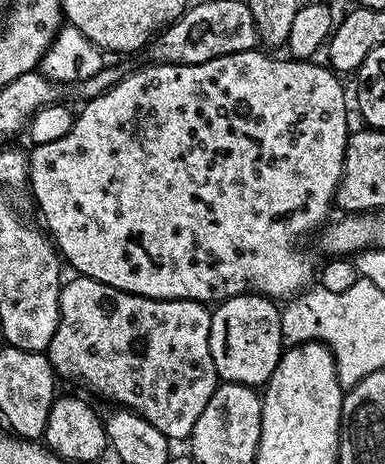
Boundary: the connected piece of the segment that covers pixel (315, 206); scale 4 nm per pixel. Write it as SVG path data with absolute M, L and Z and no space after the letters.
M253 49L236 55L220 55L216 59L208 59L208 63L195 65L143 64L143 69L127 72L120 83L104 95L89 98L83 104L86 106L77 110L68 135L60 135L60 139L52 139L52 143L34 145L28 153L28 189L34 192L34 201L46 220L45 228L61 260L69 268L71 265L75 274L94 277L108 287L116 287L132 295L161 301L217 303L241 293L289 299L311 288L316 281L316 265L314 269L314 257L301 245L301 241L310 232L321 230L331 216L330 209L342 178L346 138L352 129L346 126L343 78L325 64L317 65L314 59L285 60Z

